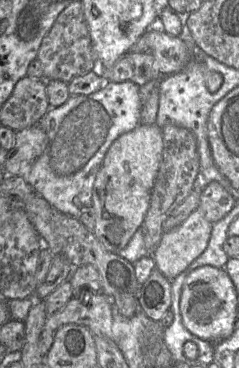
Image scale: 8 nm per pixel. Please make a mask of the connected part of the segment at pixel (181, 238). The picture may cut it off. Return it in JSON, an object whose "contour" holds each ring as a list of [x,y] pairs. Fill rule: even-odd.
{"contour":[[[197,209],[182,224],[165,232],[152,254],[157,269],[173,280],[204,252],[212,228],[213,224]]]}

